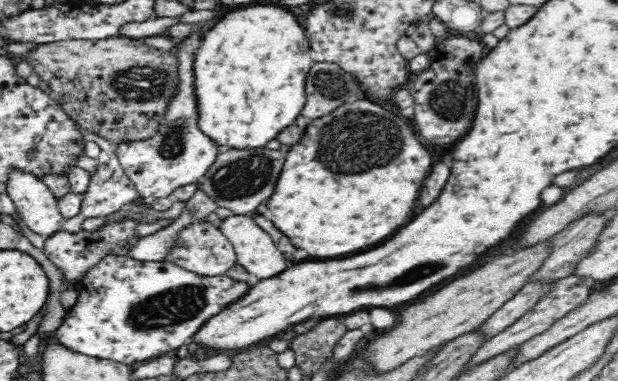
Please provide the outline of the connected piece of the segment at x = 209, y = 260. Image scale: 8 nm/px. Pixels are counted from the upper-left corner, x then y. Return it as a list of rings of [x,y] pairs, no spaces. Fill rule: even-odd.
[[[211,219],[210,221],[193,221],[182,228],[182,231],[178,232],[173,248],[165,257],[165,261],[198,275],[219,276],[237,264],[237,257],[230,240],[226,239],[217,222]]]

